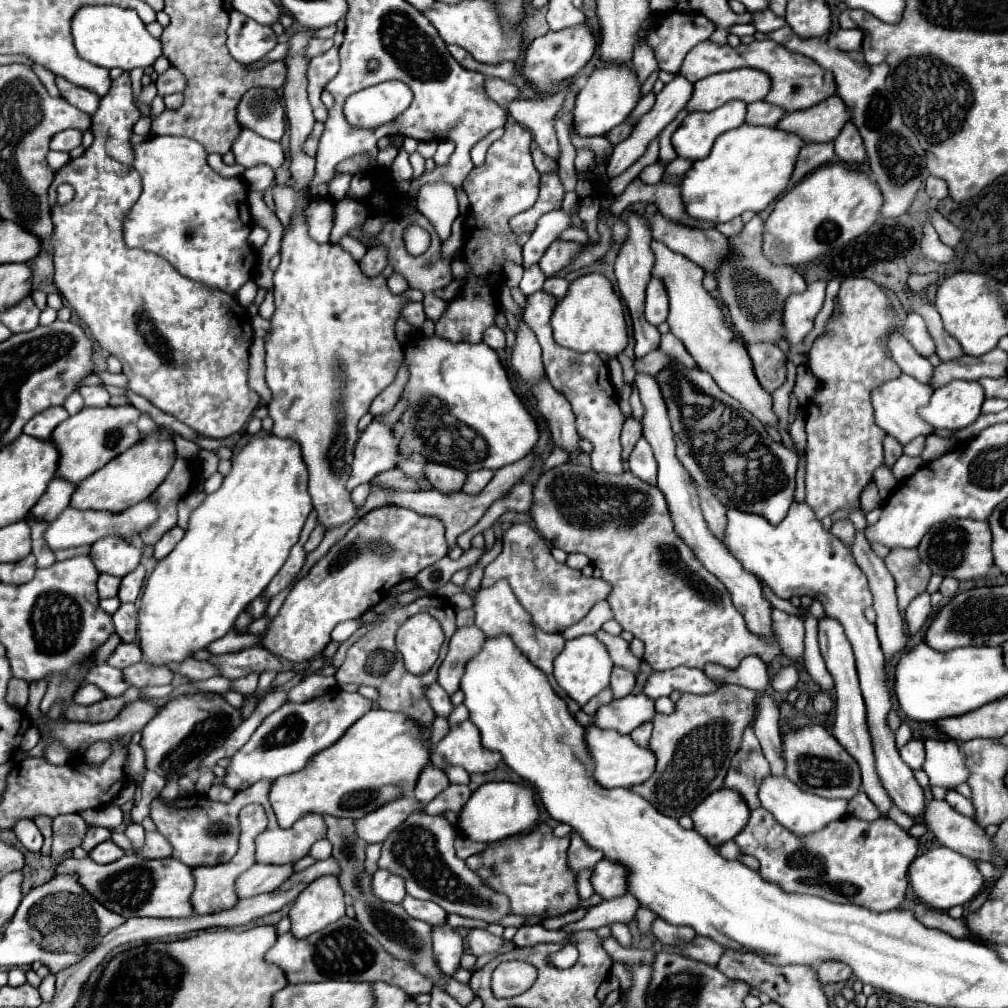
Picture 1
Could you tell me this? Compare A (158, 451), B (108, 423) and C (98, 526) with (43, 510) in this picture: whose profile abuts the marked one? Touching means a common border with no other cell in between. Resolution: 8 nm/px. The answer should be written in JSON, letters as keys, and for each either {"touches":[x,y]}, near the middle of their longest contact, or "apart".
{"A":{"touches":[71,495]},"B":{"touches":[65,480]},"C":{"touches":[58,515]}}

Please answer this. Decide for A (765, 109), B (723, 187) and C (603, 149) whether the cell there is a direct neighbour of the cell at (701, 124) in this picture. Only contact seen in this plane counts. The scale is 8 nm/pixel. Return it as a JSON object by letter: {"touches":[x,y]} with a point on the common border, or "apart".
{"A":{"touches":[745,113]},"B":{"touches":[715,140]},"C":"apart"}

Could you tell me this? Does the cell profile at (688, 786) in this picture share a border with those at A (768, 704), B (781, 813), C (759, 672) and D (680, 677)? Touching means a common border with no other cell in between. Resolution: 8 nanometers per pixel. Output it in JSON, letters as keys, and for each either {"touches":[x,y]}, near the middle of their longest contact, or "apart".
{"A":{"touches":[756,710]},"B":"apart","C":{"touches":[743,686]},"D":{"touches":[700,694]}}

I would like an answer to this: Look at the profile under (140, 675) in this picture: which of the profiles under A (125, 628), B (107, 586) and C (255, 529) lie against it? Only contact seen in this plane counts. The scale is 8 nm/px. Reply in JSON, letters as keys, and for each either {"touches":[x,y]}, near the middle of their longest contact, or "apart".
{"A":"apart","B":"apart","C":{"touches":[153,664]}}

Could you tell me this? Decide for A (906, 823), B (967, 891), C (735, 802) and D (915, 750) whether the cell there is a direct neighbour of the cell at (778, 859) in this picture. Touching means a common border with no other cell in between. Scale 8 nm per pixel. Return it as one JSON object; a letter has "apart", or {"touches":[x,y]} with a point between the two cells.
{"A":{"touches":[897,824]},"B":{"touches":[908,869]},"C":{"touches":[744,825]},"D":"apart"}

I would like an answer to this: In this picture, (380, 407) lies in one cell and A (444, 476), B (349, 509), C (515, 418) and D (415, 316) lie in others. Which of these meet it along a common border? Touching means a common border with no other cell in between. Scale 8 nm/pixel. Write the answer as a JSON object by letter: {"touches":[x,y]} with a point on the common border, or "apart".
{"A":"apart","B":{"touches":[385,387]},"C":{"touches":[409,377]},"D":"apart"}

